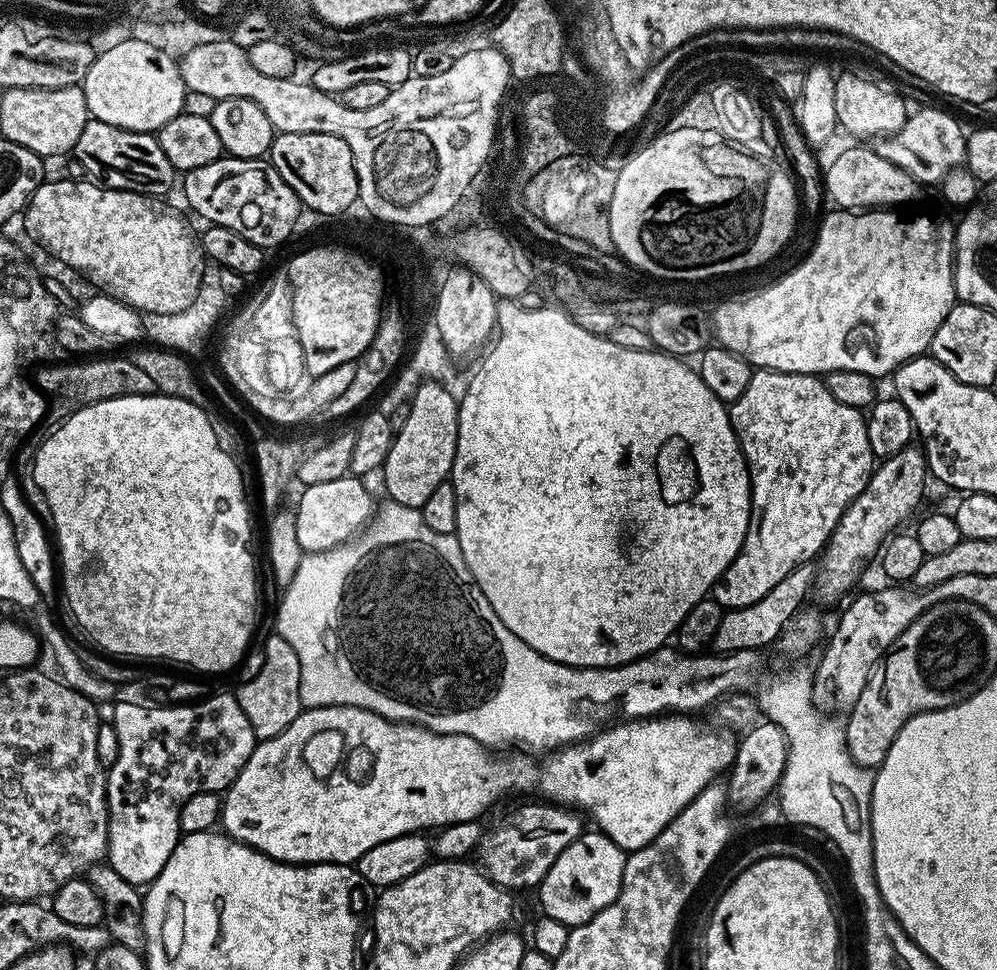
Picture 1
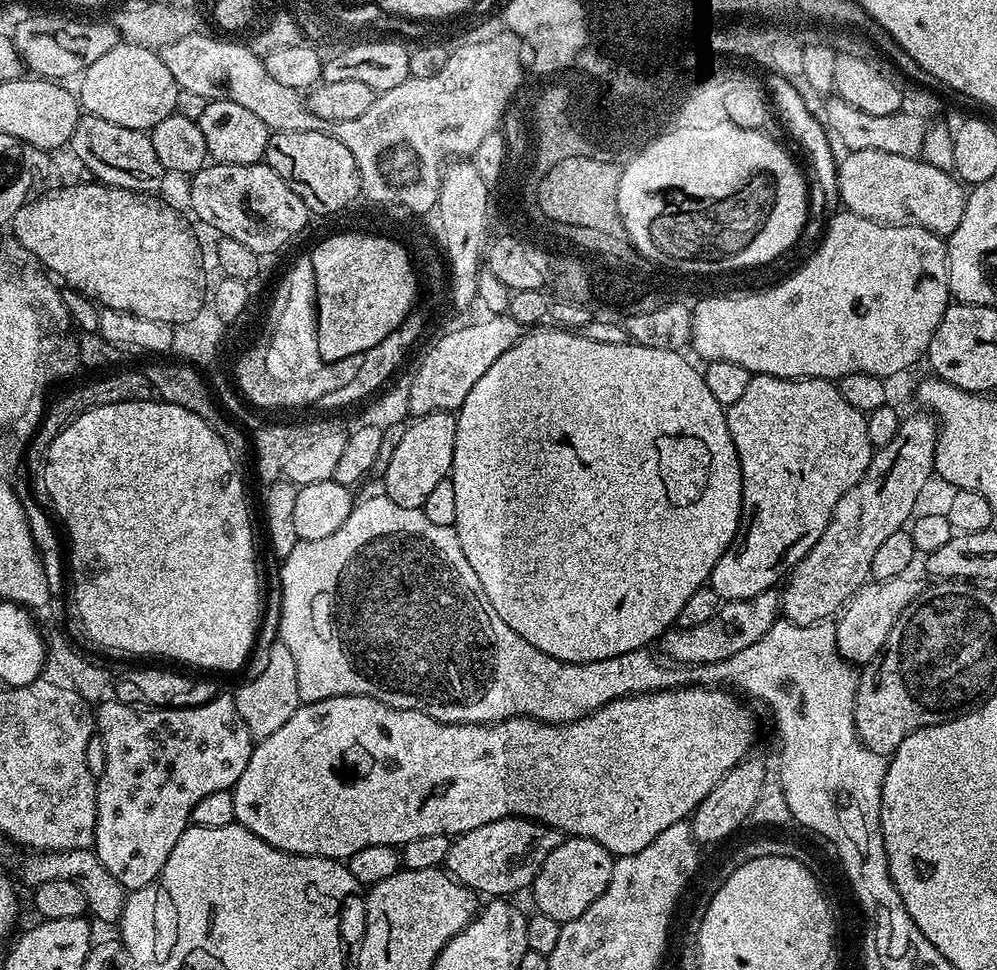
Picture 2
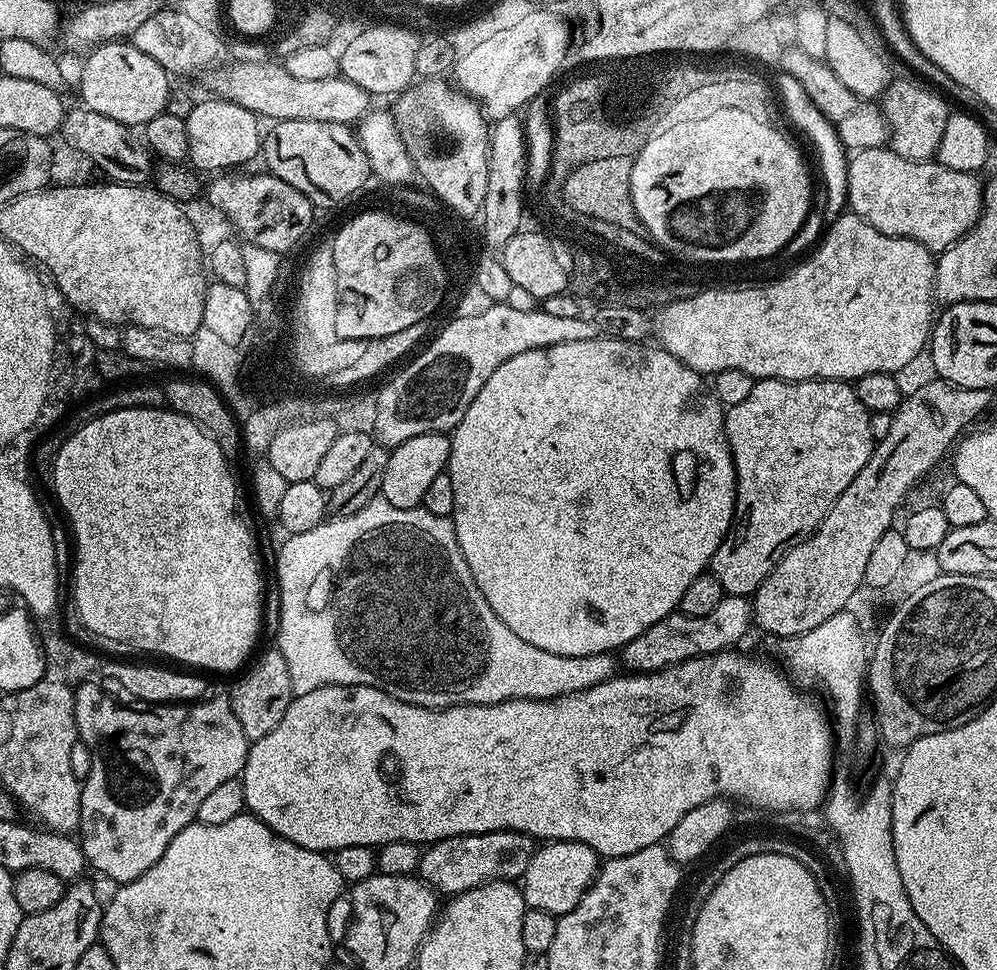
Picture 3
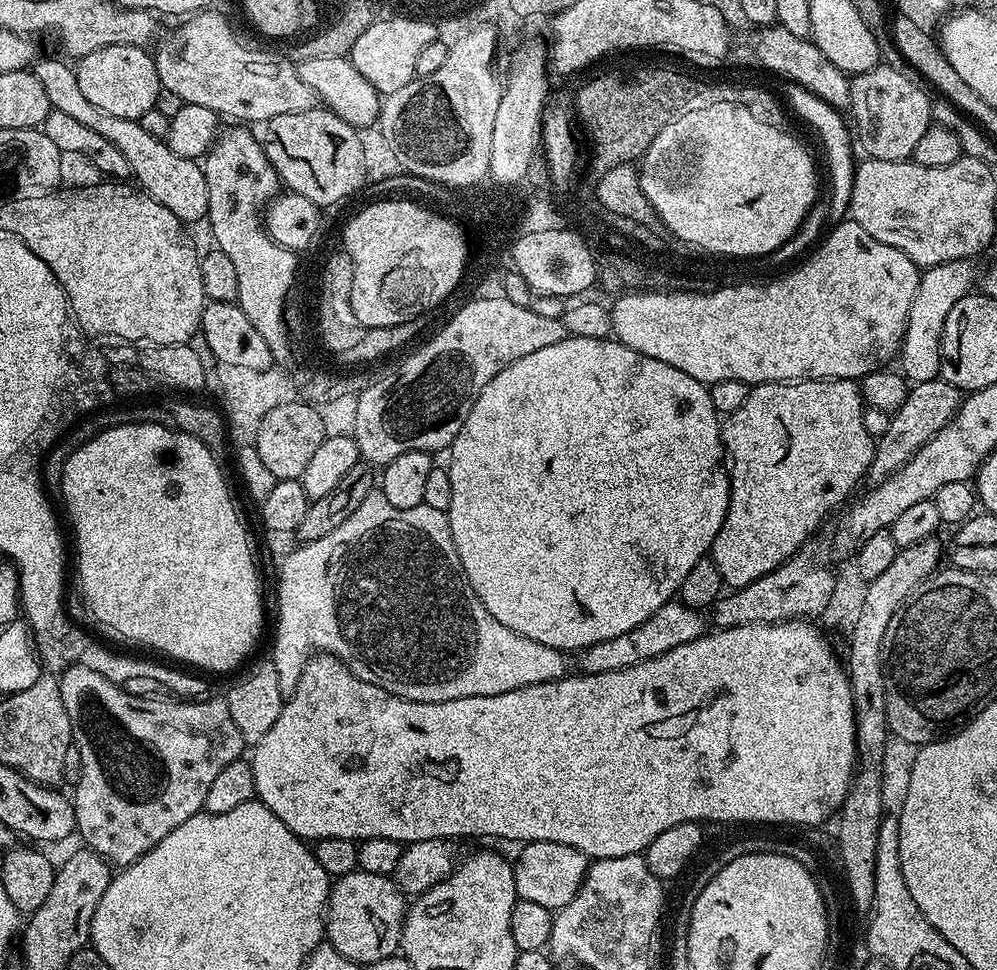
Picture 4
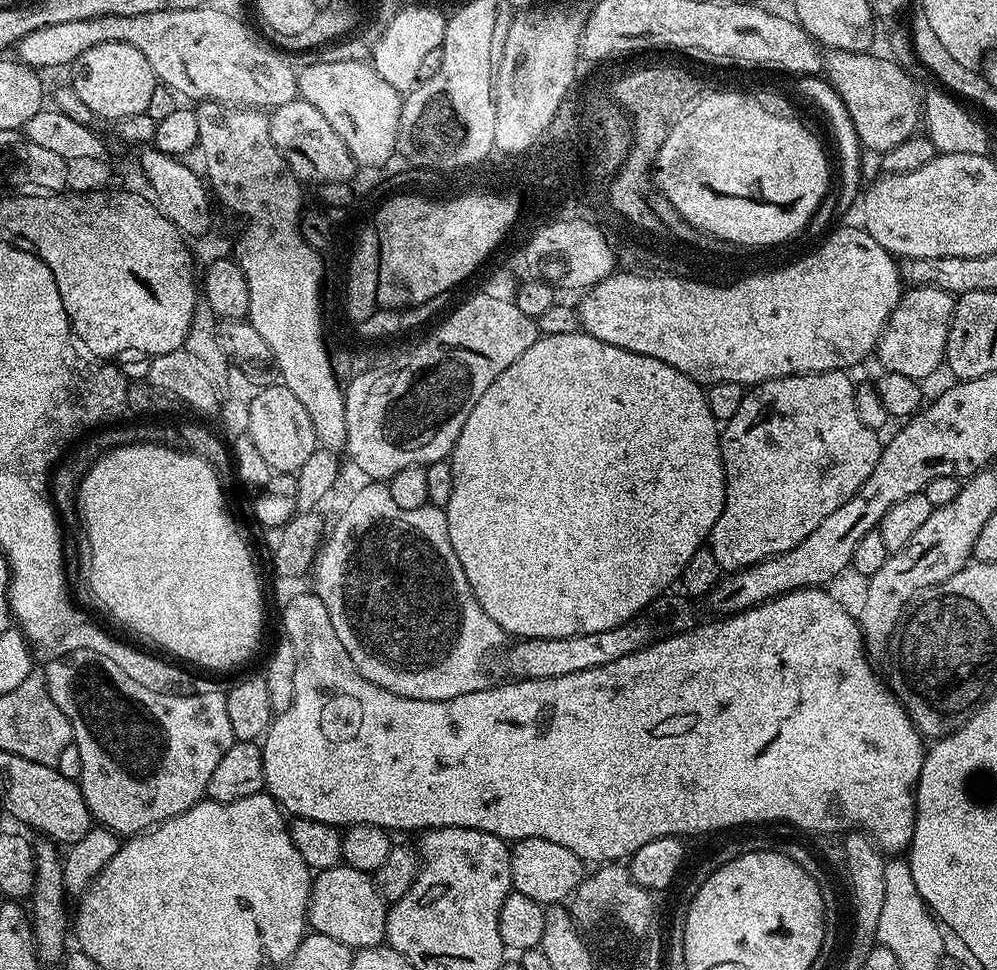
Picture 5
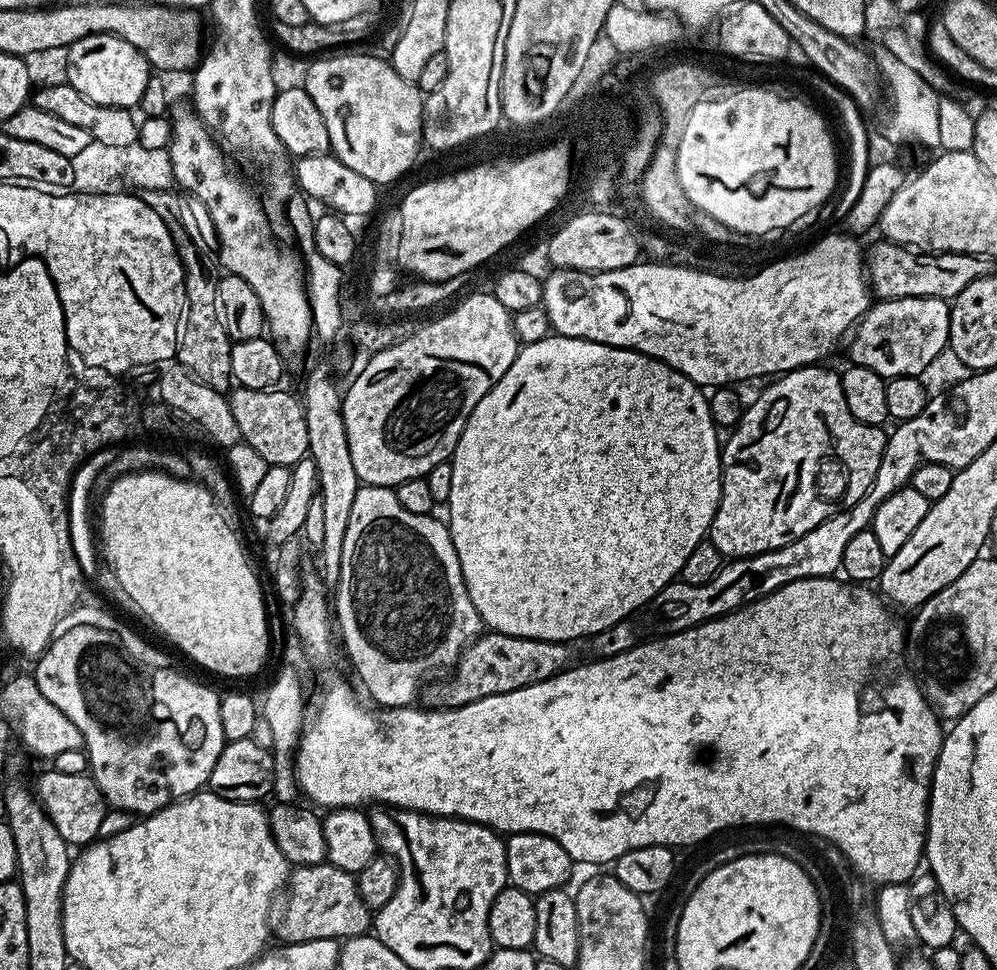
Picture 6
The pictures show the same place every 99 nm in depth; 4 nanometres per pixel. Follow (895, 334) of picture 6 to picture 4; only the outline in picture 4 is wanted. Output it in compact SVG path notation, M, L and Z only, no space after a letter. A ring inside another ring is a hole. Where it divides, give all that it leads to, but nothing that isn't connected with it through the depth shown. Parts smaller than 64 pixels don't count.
M971 259L951 260L921 271L920 285L910 306L904 342L898 353L898 364L901 364L899 367L909 381L921 384L940 376L940 339L946 326L946 314L954 310L954 302L973 291L978 280L978 272L972 269L972 264Z

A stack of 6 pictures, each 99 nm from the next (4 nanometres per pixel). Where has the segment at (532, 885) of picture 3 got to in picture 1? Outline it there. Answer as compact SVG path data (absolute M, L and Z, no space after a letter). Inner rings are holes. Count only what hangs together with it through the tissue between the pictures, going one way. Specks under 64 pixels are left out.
M581 832L577 840L554 858L554 866L550 866L546 878L538 886L543 915L558 918L558 922L567 924L569 929L590 922L594 914L606 910L606 906L618 898L627 861L626 853L604 832Z

